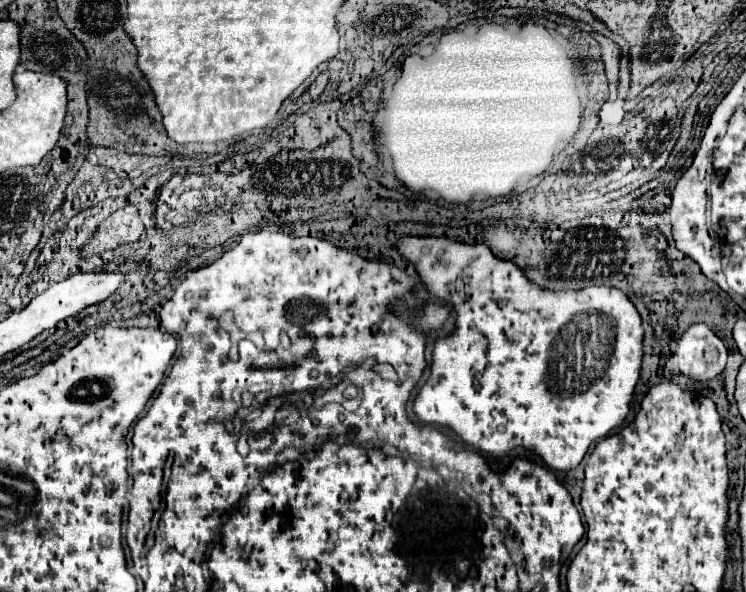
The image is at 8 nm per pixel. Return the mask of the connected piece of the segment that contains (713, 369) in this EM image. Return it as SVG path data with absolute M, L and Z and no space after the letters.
M689 327L677 347L679 369L685 377L695 381L709 381L723 373L727 363L725 343L707 327Z

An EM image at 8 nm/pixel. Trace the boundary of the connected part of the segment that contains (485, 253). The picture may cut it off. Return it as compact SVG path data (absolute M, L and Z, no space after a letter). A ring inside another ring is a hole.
M403 235L397 241L397 251L407 259L417 275L421 277L423 287L427 289L429 295L433 295L439 301L451 303L453 311L457 313L455 319L455 331L447 337L439 337L433 343L433 357L431 357L431 375L417 393L413 401L413 411L417 419L425 425L443 425L449 427L457 433L457 437L467 445L473 447L475 451L489 453L493 459L503 459L507 457L513 449L525 447L527 451L539 455L545 465L553 471L571 471L575 469L581 459L585 457L587 449L591 443L597 443L609 431L617 429L627 413L629 413L629 403L633 399L633 389L641 377L641 361L643 361L643 327L641 327L641 317L635 309L635 305L629 301L629 297L615 287L585 287L585 289L567 289L567 291L553 291L553 289L543 289L537 287L537 283L529 281L525 273L511 261L497 259L491 249L483 243L479 245L467 245L461 241L451 241L445 237L413 237L413 235ZM611 327L615 327L615 343L613 343L613 353L611 353Z

